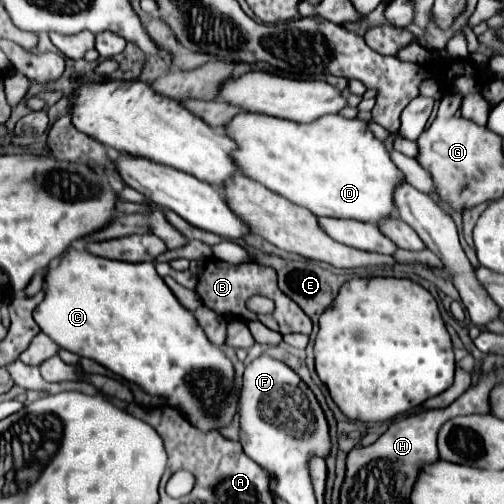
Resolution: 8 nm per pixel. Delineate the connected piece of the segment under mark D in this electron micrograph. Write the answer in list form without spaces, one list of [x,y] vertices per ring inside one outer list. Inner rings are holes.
[[[239,112],[231,124],[227,124],[225,134],[237,142],[231,158],[237,162],[237,168],[243,176],[263,184],[267,190],[311,210],[315,216],[331,218],[353,218],[361,222],[379,222],[395,212],[393,188],[403,182],[403,174],[391,162],[389,152],[383,142],[373,136],[367,124],[359,118],[343,118],[337,114],[321,116],[311,124],[299,124],[267,114]]]

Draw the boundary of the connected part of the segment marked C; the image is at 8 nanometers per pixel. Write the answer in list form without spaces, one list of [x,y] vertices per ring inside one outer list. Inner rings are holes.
[[[71,246],[59,258],[59,264],[55,262],[45,270],[45,298],[35,308],[33,318],[61,348],[103,364],[117,376],[139,384],[149,394],[167,398],[167,404],[175,404],[199,430],[223,428],[237,412],[237,386],[233,386],[231,360],[207,340],[193,312],[179,304],[151,262],[123,264],[91,256]]]

